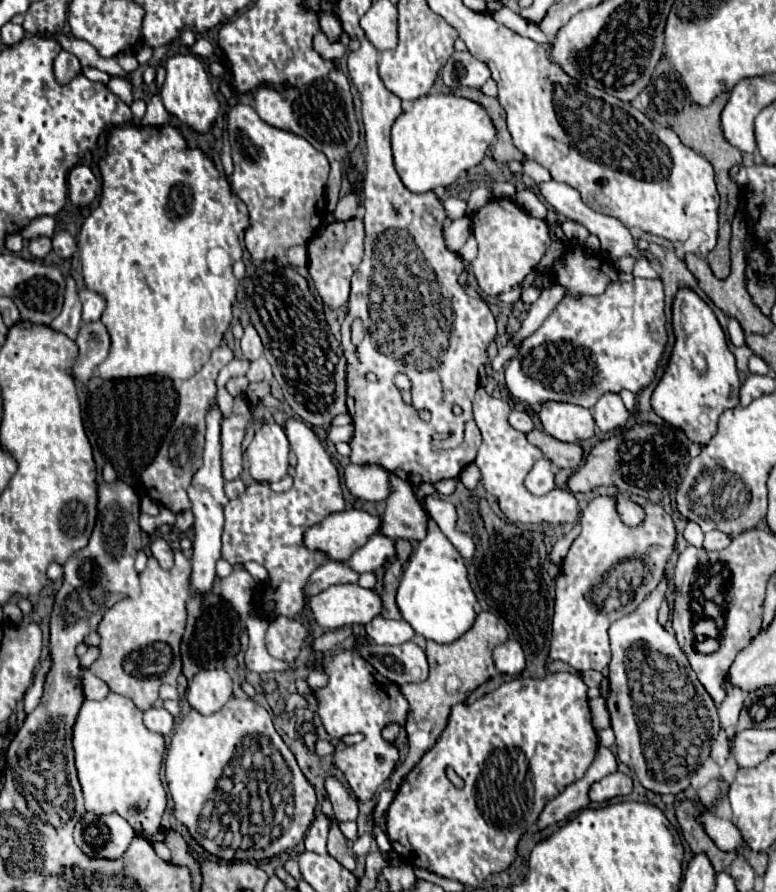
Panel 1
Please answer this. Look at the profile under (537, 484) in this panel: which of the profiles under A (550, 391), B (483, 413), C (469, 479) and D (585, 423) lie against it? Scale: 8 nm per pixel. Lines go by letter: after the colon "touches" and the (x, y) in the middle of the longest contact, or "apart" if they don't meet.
A: apart
B: touches (527, 488)
C: apart
D: apart

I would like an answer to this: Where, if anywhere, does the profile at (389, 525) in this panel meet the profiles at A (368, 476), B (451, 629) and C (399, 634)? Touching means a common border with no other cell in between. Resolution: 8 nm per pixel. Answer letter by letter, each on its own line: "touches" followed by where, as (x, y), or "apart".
A: touches (390, 489)
B: touches (426, 531)
C: apart

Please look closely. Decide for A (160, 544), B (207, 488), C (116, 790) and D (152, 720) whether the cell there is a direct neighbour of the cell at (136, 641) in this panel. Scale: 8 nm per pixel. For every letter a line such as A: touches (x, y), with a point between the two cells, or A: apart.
A: touches (160, 564)
B: touches (190, 573)
C: touches (130, 700)
D: touches (151, 706)

